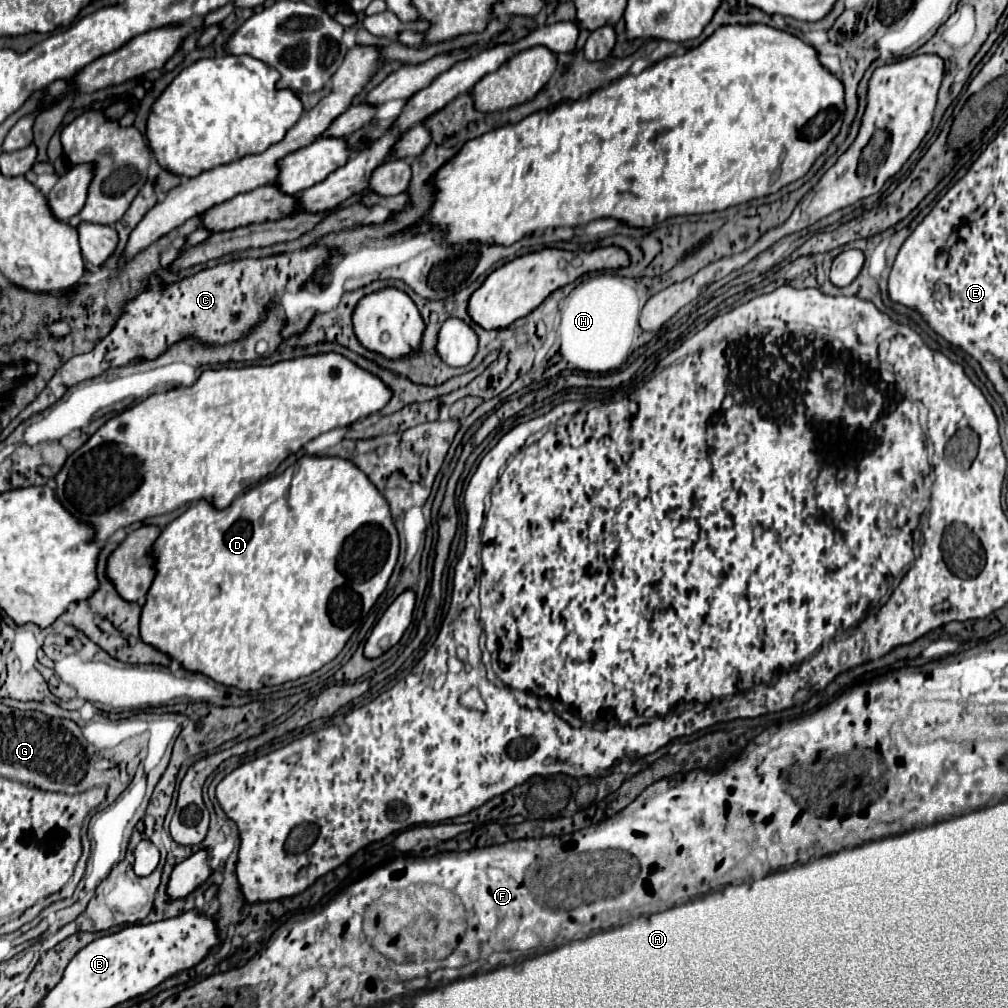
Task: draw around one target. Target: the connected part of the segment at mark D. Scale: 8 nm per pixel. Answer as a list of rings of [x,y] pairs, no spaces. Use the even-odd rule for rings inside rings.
[[[303,456],[283,474],[269,478],[239,498],[225,510],[213,508],[209,502],[199,500],[169,526],[165,526],[159,538],[153,542],[153,560],[155,560],[155,580],[147,592],[145,606],[141,610],[141,638],[145,644],[151,644],[155,650],[167,654],[169,658],[181,662],[189,672],[201,672],[211,680],[235,686],[239,690],[259,690],[263,686],[279,686],[287,680],[297,680],[309,676],[329,664],[345,646],[349,636],[361,624],[363,616],[371,610],[375,600],[387,586],[387,580],[395,568],[399,556],[399,538],[397,528],[391,520],[387,500],[379,496],[379,490],[345,458],[321,458],[321,456]]]

